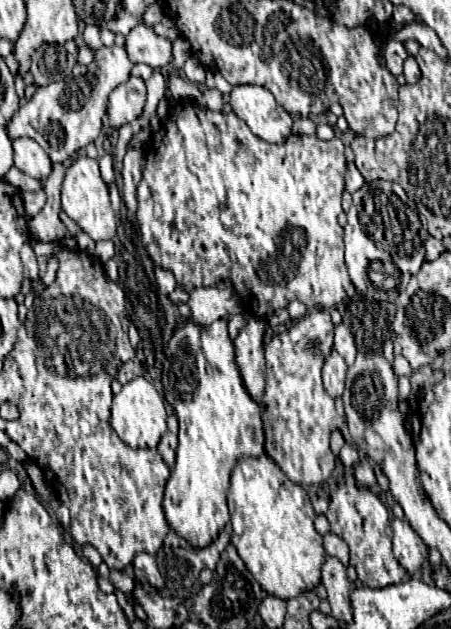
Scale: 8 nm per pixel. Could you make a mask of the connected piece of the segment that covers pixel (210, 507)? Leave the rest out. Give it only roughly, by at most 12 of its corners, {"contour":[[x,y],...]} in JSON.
{"contour":[[224,319],[180,323],[164,395],[180,421],[164,489],[194,549],[230,521],[240,455],[264,453]]}

